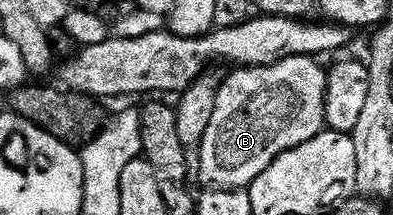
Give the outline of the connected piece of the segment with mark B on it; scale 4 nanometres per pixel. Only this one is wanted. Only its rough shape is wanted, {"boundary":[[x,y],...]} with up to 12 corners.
{"boundary":[[325,69],[225,75],[198,174],[249,188],[327,129]]}

